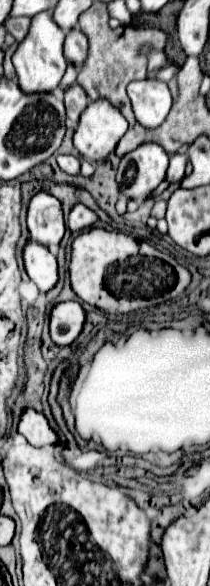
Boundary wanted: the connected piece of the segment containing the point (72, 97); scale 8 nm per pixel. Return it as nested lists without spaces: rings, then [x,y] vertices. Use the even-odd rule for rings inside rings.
[[[72,85],[64,91],[64,103],[66,103],[66,109],[68,109],[68,119],[78,121],[80,113],[88,105],[88,95],[84,93],[84,89],[80,85]]]

